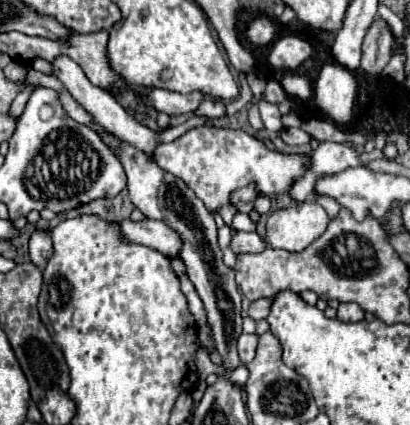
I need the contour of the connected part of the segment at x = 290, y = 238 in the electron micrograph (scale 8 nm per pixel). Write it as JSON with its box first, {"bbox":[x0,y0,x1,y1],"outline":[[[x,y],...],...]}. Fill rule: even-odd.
{"bbox":[264,200,330,252],"outline":[[[306,200],[290,208],[274,210],[266,222],[264,238],[270,248],[302,252],[324,234],[328,222],[330,216],[326,210],[320,204]]]}

